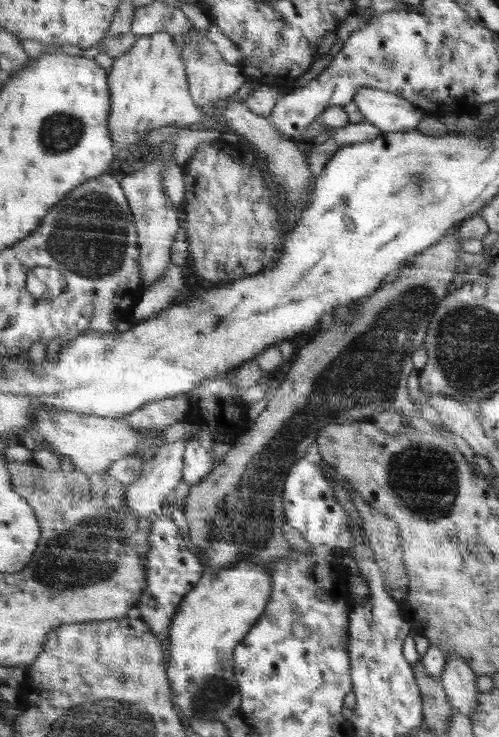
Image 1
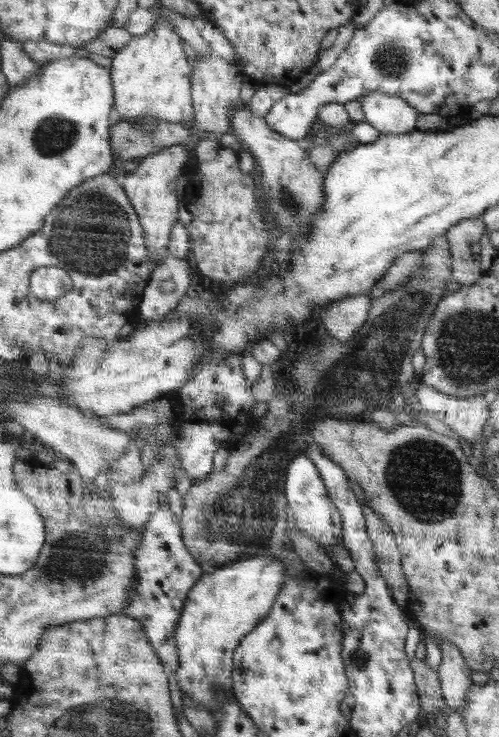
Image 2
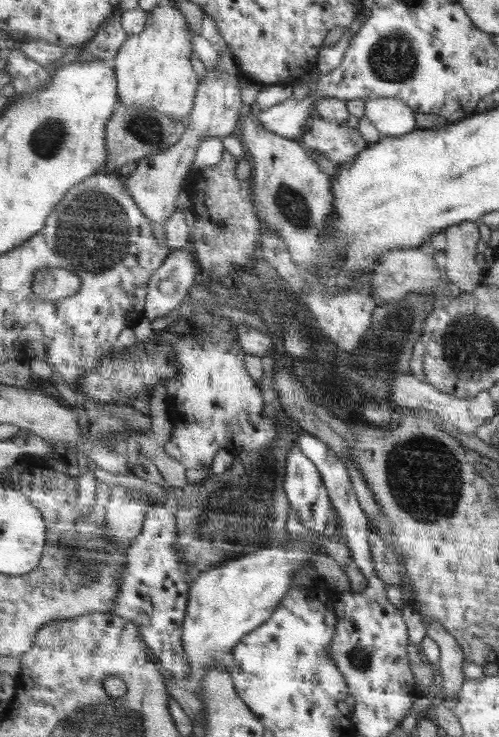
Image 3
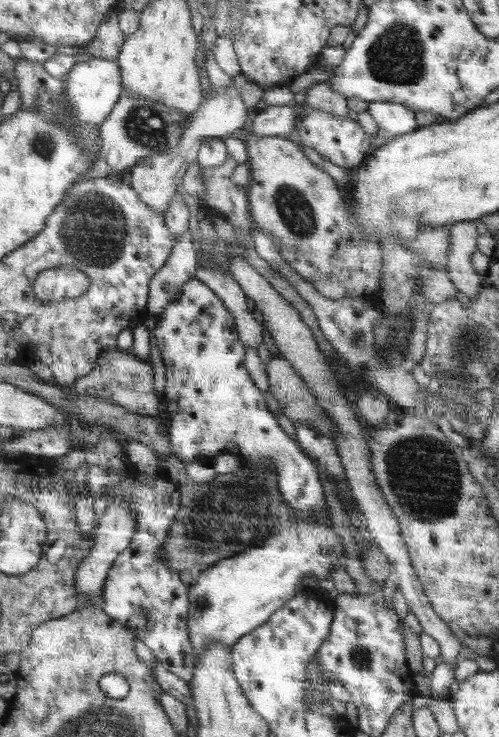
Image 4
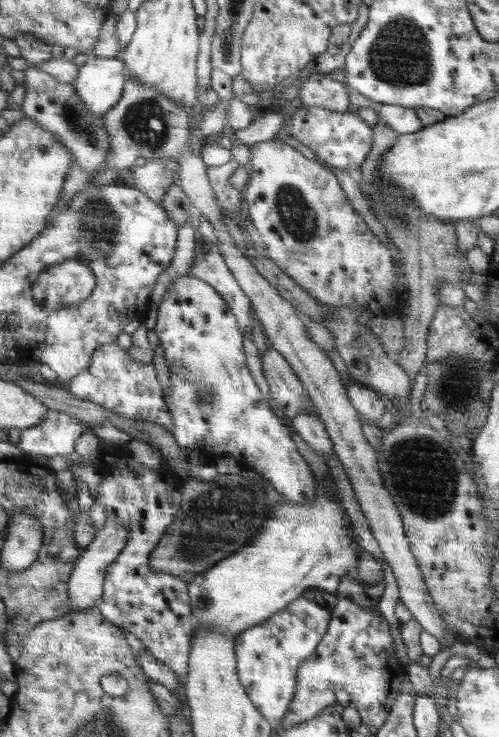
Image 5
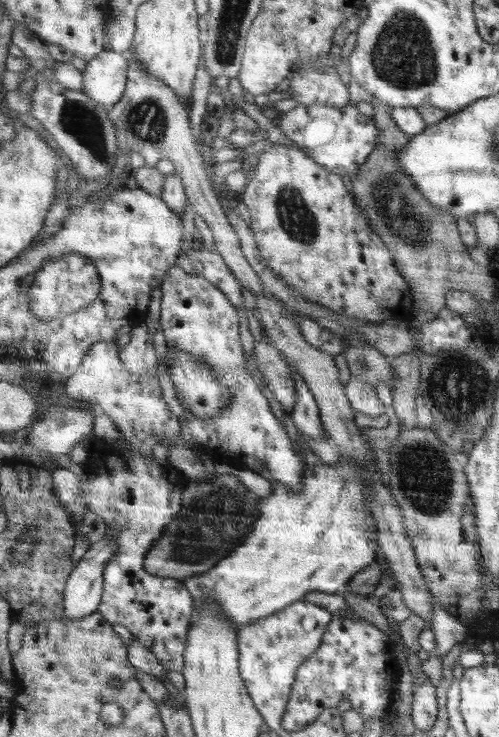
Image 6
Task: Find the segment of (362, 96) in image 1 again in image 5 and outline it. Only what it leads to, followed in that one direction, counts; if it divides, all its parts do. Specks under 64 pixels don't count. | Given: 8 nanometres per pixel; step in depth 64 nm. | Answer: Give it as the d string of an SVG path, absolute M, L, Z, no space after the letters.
M381 104L379 108L373 108L379 118L383 118L385 126L393 132L401 134L413 134L423 128L417 112L413 108L403 108L397 104Z

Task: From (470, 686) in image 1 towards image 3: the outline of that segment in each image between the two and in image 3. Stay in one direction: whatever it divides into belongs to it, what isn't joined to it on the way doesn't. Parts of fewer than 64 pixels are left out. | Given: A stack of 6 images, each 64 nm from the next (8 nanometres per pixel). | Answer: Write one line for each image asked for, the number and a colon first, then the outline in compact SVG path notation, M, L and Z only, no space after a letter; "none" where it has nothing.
2: M435 642L441 648L441 664L435 670L439 676L439 686L447 706L459 710L465 704L465 694L471 686L471 668L465 664L461 652L447 642Z
3: M423 618L423 626L425 626L425 634L439 646L441 656L437 666L441 668L441 676L443 676L443 688L441 688L441 698L449 698L455 700L461 684L465 682L463 674L461 674L461 662L463 658L463 650L459 648L459 644L451 638L451 634L447 630L441 628L439 622L429 622L429 618Z

